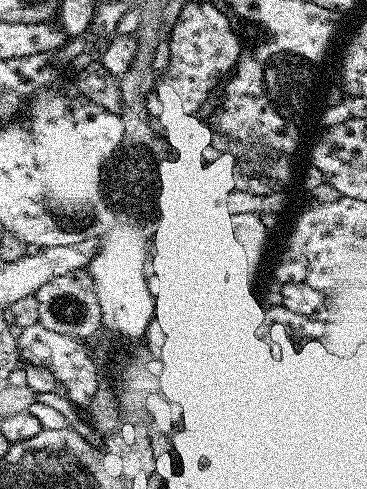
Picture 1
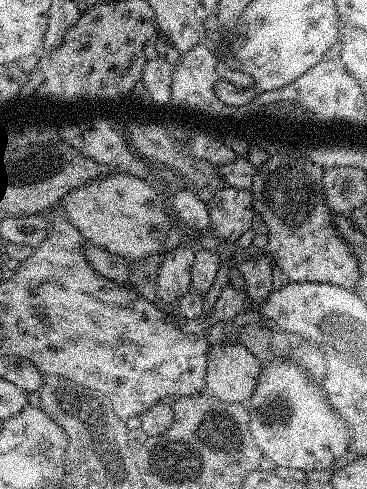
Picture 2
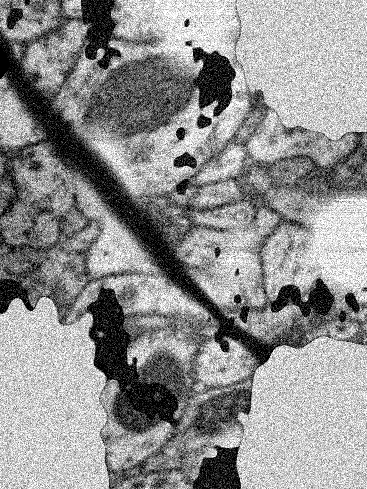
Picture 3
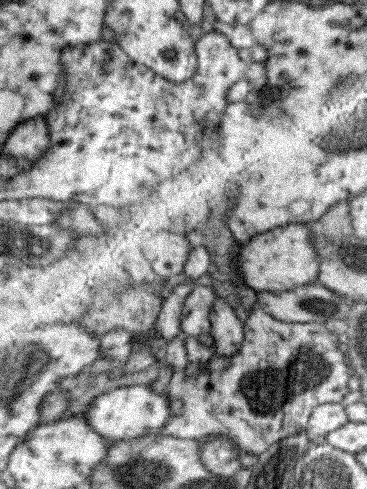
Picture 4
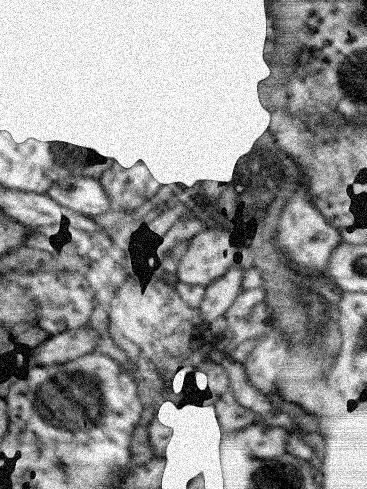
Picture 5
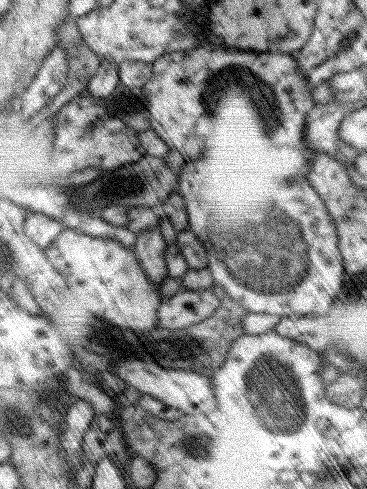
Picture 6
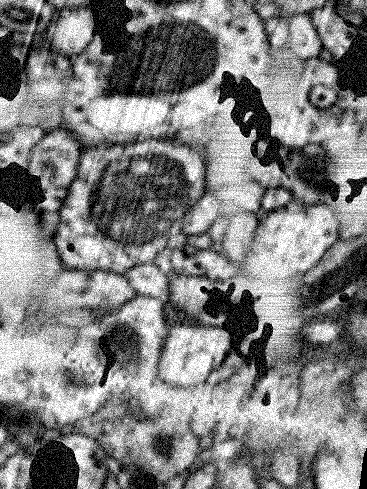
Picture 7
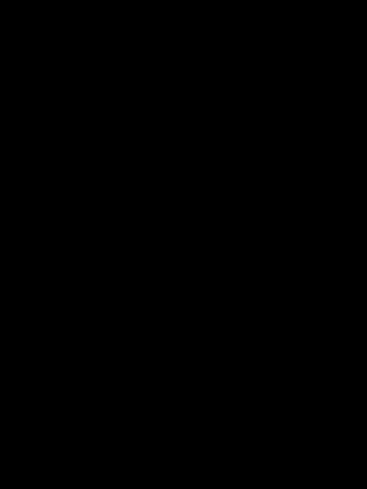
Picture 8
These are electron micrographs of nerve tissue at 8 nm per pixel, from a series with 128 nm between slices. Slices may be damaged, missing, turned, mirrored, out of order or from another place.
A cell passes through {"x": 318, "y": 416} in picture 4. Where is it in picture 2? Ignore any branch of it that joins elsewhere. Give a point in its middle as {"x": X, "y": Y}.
{"x": 25, "y": 374}

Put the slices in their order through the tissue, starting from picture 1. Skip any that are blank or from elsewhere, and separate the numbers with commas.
1, 5, 4, 2, 3, 7, 6

